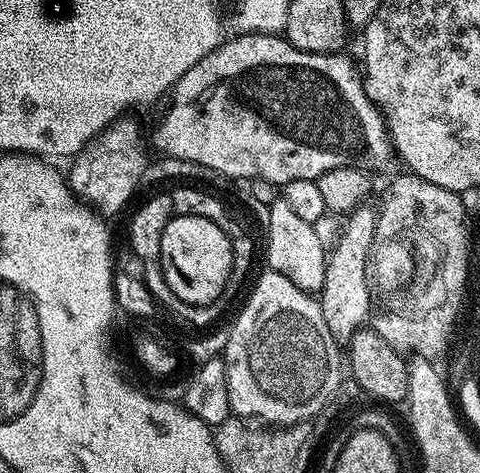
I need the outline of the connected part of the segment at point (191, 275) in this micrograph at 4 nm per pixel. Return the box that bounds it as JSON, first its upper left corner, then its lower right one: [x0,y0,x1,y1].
[161,214,231,306]

